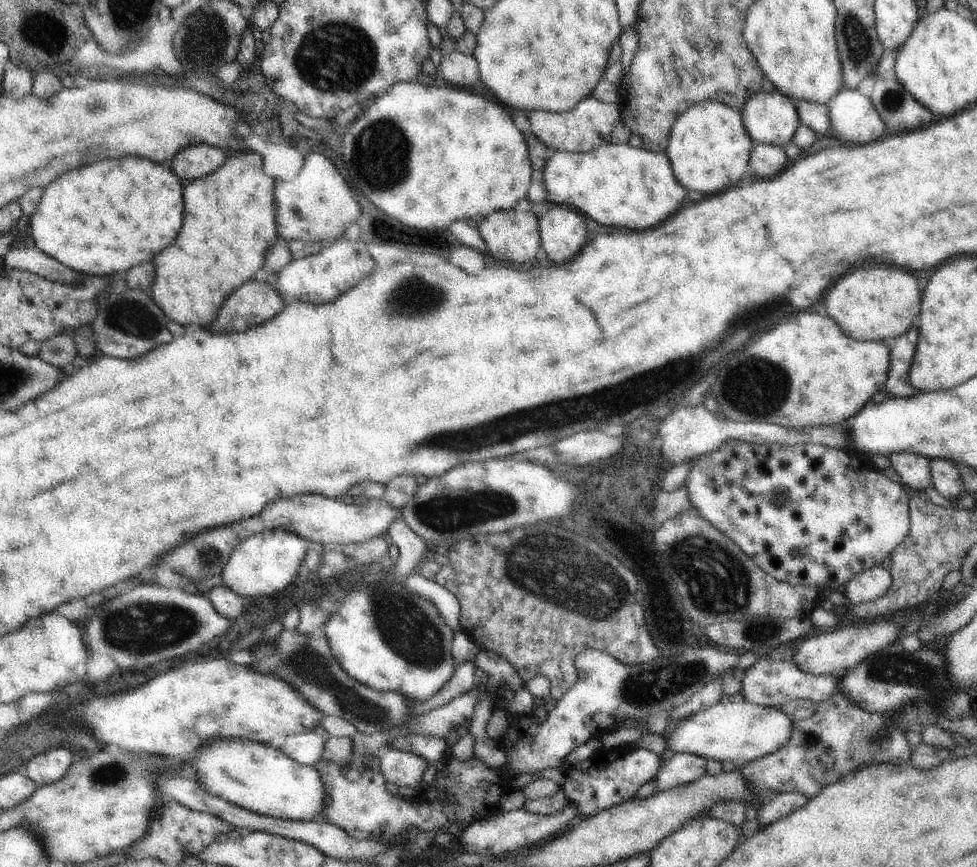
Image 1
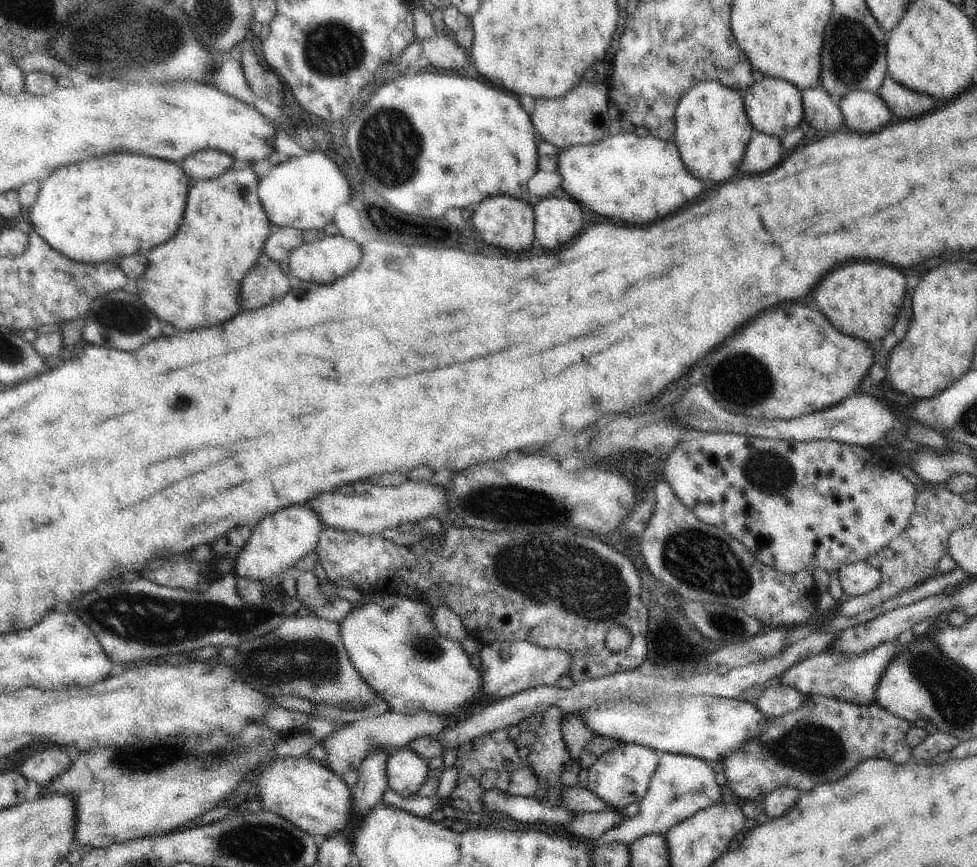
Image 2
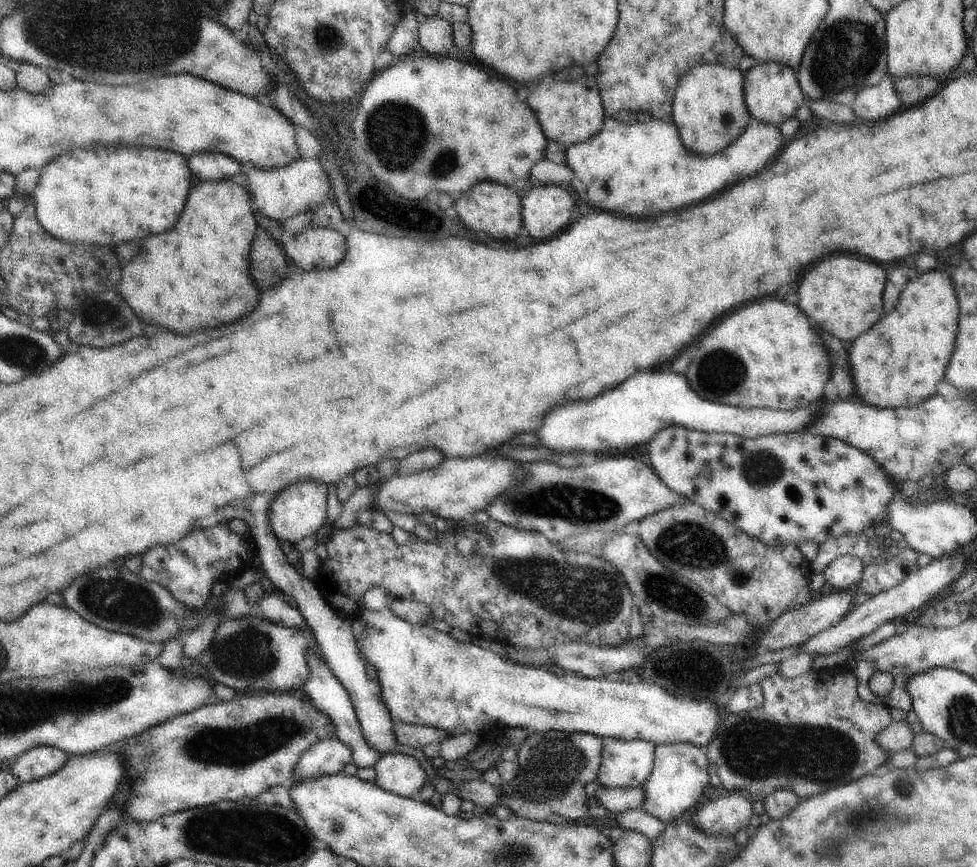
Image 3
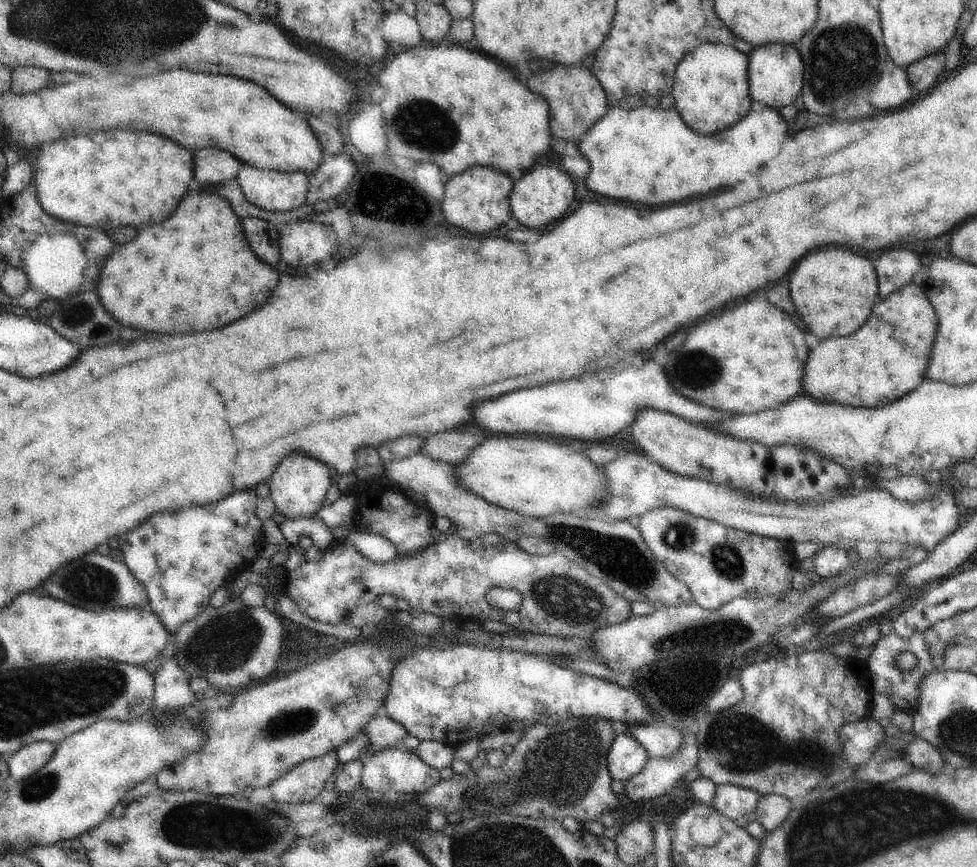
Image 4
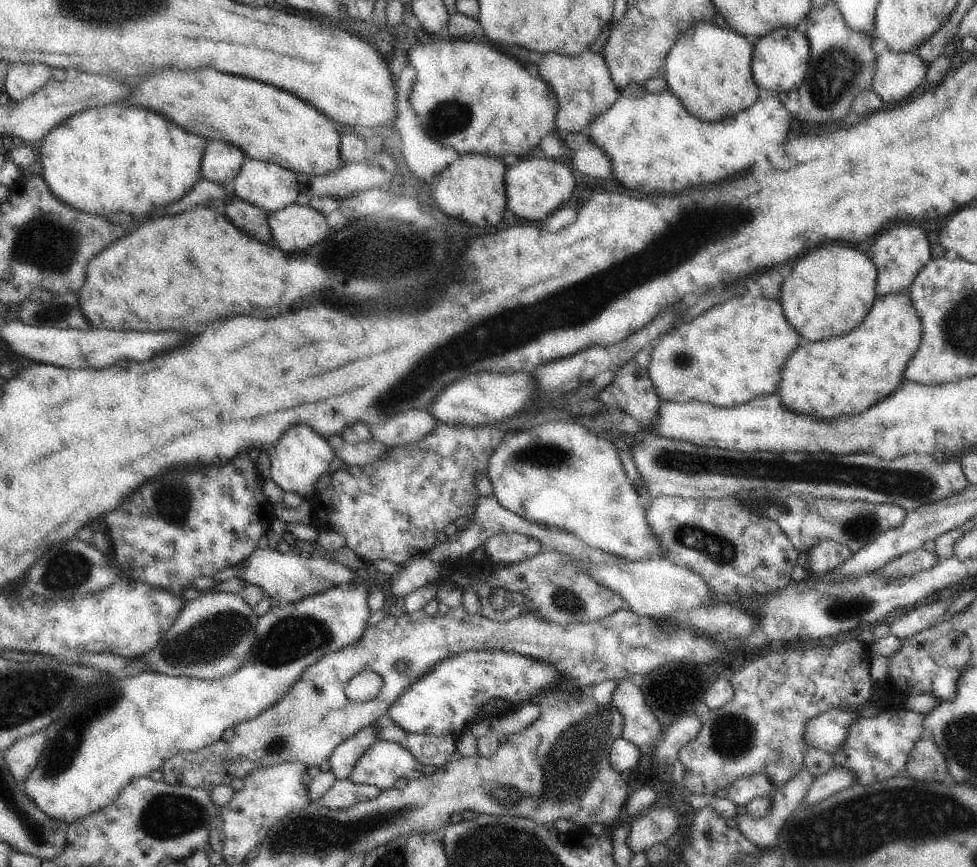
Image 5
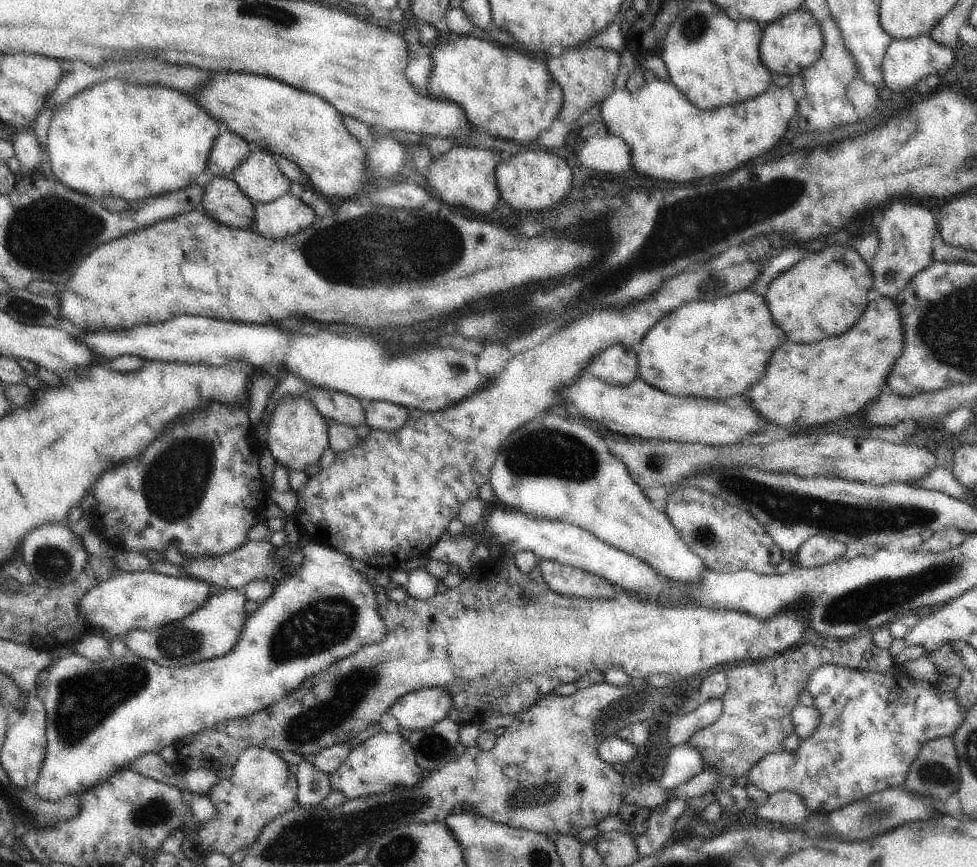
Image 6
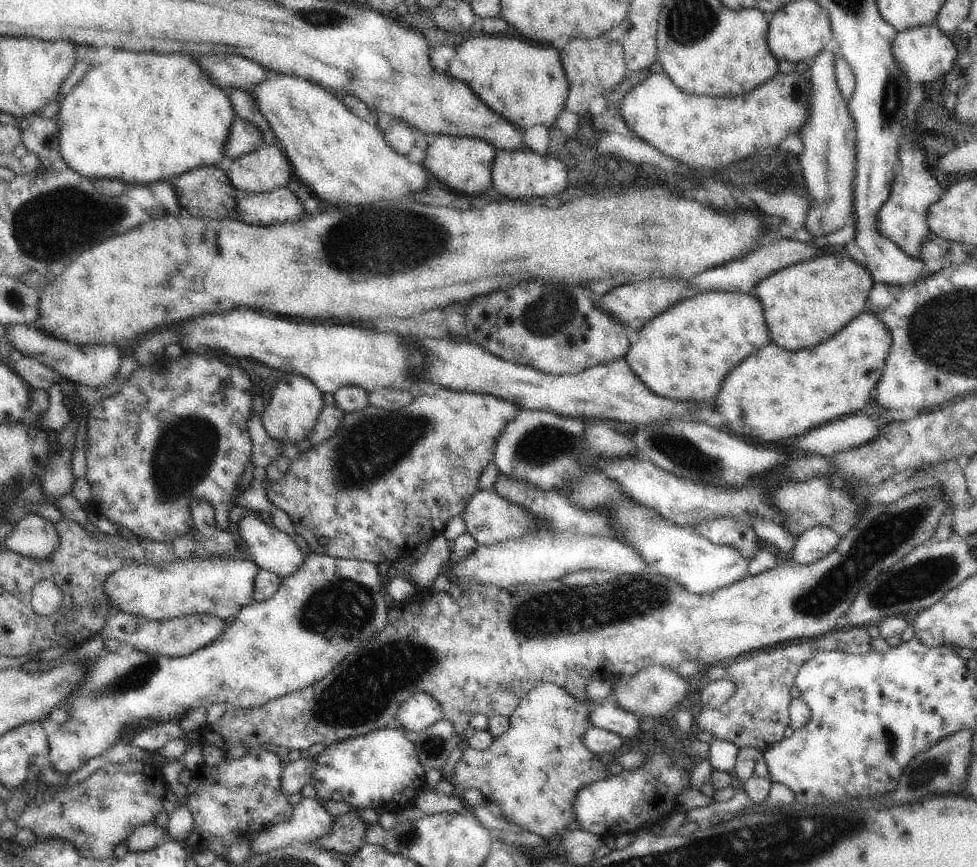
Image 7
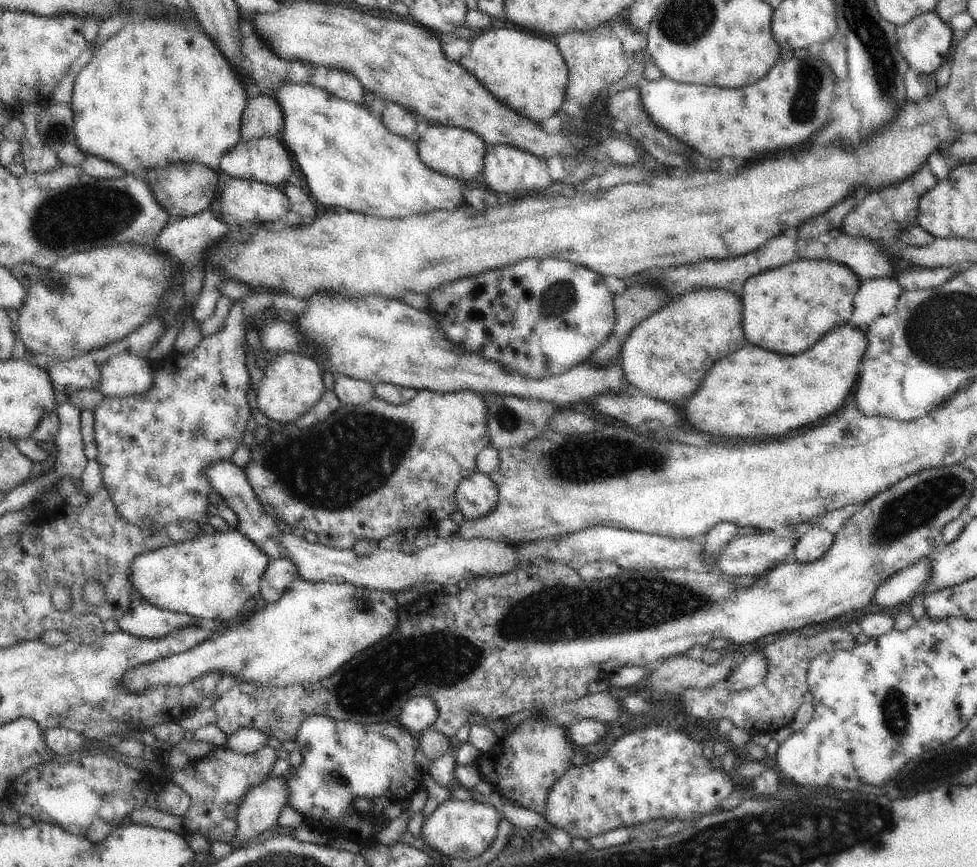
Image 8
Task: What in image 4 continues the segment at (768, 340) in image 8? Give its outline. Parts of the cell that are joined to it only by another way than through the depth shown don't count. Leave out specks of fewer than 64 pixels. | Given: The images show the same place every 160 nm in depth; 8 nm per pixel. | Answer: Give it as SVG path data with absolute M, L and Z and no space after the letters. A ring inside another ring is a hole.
M824 248L802 258L792 270L788 286L800 316L808 324L808 330L820 340L830 336L850 336L860 330L879 300L874 264L864 256L848 250L844 252L842 248Z

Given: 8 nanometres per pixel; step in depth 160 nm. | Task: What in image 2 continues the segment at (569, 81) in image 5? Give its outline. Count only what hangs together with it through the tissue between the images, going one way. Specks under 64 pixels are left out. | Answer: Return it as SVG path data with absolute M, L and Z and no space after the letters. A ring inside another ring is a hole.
M603 81L595 84L582 82L564 98L536 100L532 124L537 137L553 144L561 151L576 145L593 145L608 136L613 121L608 115L608 86Z

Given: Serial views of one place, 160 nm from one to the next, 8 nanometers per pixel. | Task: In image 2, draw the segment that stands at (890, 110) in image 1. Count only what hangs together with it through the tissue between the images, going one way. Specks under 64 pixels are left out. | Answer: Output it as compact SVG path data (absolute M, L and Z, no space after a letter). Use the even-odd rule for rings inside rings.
M890 75L884 79L877 94L892 110L892 114L900 120L916 118L916 116L922 116L936 108L934 98L912 92L909 88L896 82Z

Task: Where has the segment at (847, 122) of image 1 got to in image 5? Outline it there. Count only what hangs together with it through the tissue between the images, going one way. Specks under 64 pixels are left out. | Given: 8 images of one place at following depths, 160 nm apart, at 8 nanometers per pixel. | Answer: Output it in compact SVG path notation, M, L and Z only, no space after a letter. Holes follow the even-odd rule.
M880 47L872 89L886 104L900 102L922 84L927 69L917 51L904 54Z

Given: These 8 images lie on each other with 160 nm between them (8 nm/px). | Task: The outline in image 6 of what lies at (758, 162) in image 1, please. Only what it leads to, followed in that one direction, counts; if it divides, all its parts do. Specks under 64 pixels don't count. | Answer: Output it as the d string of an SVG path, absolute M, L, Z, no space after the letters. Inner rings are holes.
M656 79L646 83L635 92L628 89L615 89L615 91L599 106L600 116L607 126L610 135L622 138L632 148L632 166L638 174L650 176L652 180L666 180L666 182L694 182L704 176L720 176L728 174L742 164L766 154L776 142L786 134L790 118L797 113L798 107L792 97L791 84L785 88L778 88L771 84L766 92L738 106L726 106L706 112L698 110L677 89L672 82Z

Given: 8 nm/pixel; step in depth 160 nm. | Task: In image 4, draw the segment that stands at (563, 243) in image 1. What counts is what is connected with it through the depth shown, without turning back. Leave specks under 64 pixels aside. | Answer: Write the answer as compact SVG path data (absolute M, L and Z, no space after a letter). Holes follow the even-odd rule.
M537 165L523 173L517 181L514 181L509 196L512 216L516 216L518 222L528 228L544 228L562 220L572 200L574 200L572 179L562 169L546 165Z

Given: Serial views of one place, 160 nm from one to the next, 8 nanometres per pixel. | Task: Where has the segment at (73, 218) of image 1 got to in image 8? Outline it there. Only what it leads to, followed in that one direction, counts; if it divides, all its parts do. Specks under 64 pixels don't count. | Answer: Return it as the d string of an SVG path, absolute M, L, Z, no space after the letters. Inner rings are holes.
M180 12L180 20L174 16L162 18L162 20L140 20L140 22L126 21L124 28L111 36L96 52L81 72L76 77L73 86L72 100L68 104L73 114L73 133L75 144L85 154L92 157L98 157L113 165L119 166L125 170L128 175L144 176L150 169L161 169L170 166L172 163L202 163L212 170L215 170L218 177L222 177L219 169L222 157L231 148L234 148L241 140L241 118L250 96L246 94L246 88L240 84L238 74L230 68L226 58L218 52L218 48L210 42L206 34L202 34L196 24L188 22L188 14Z

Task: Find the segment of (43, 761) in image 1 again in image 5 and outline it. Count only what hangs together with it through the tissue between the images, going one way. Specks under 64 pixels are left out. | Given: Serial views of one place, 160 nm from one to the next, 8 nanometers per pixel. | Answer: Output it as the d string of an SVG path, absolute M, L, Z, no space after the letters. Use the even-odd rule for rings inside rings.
M42 731L26 735L4 752L6 764L17 783L23 783L36 768L46 739L46 733Z

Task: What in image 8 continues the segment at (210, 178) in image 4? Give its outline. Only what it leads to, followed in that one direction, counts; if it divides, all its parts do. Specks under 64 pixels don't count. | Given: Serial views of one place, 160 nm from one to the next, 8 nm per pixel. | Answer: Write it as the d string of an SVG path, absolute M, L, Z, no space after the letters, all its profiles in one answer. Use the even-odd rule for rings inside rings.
M273 94L252 96L241 121L242 142L275 136L283 129L283 114Z

